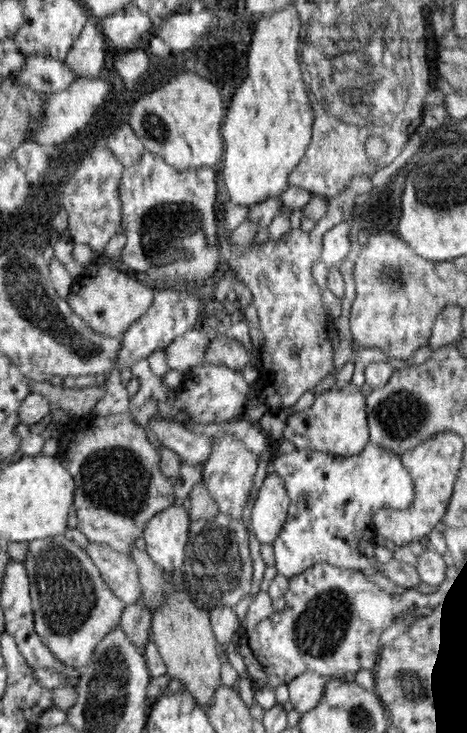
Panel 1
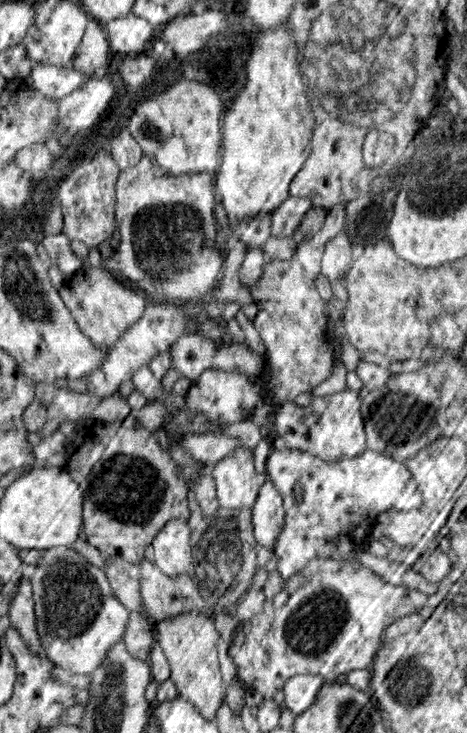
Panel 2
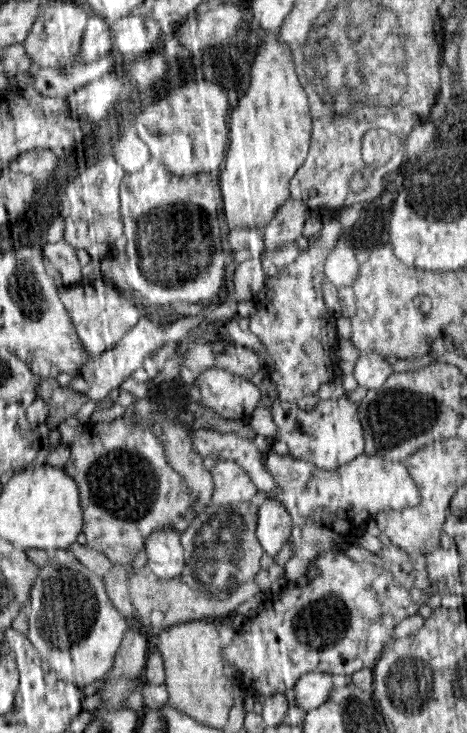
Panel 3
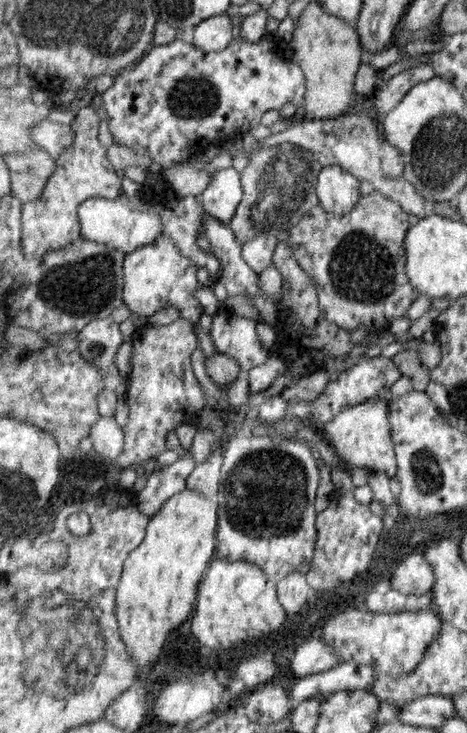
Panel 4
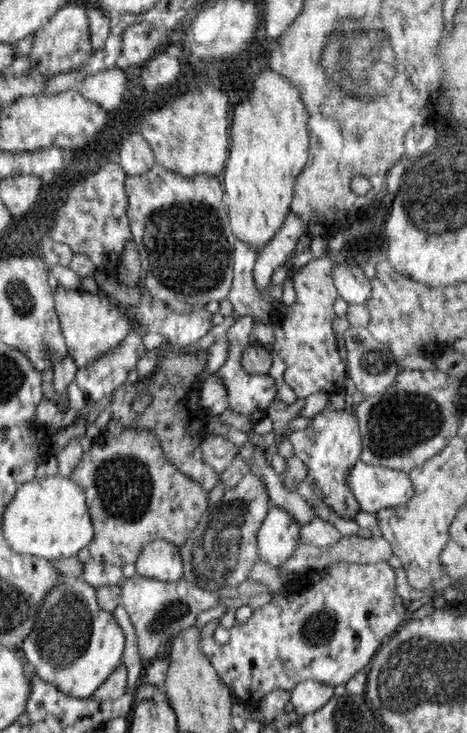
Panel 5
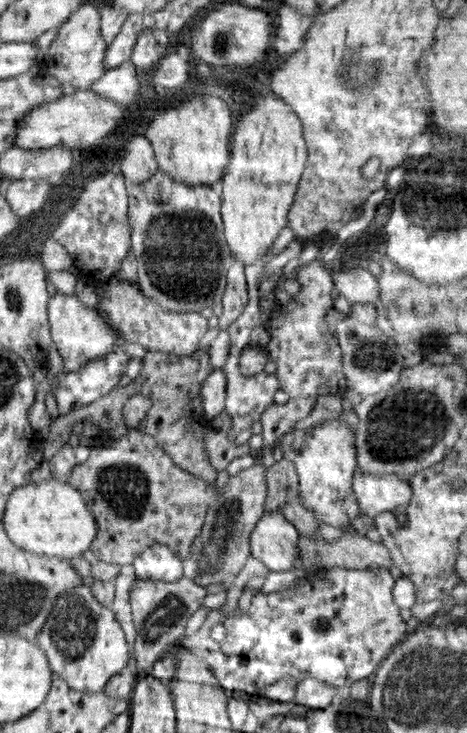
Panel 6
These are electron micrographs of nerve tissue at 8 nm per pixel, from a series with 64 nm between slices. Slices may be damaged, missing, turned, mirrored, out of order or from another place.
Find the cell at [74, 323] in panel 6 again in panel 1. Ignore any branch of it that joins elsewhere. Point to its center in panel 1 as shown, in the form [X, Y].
[110, 300]

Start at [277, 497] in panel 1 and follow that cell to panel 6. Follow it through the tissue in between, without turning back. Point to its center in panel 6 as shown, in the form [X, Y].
[275, 543]

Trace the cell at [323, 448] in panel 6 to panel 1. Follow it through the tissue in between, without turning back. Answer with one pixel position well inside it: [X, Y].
[338, 422]

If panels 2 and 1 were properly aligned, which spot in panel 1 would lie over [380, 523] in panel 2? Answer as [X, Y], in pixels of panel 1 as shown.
[380, 524]

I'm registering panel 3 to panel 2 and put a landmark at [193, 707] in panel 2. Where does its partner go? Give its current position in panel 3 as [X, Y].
[192, 709]

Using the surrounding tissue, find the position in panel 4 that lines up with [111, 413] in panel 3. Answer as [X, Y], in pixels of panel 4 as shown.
[362, 343]

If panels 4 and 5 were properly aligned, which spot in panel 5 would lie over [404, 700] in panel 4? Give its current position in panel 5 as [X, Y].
[1, 68]

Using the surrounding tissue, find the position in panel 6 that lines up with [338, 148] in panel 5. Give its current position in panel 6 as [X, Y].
[338, 155]

